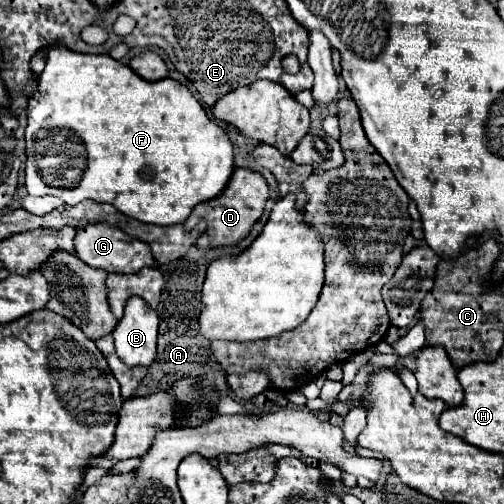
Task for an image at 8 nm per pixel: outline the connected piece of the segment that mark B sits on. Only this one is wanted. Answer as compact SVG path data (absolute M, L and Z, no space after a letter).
M133 296L125 306L125 316L113 330L117 356L129 366L149 368L157 358L157 312L143 302L143 298Z

